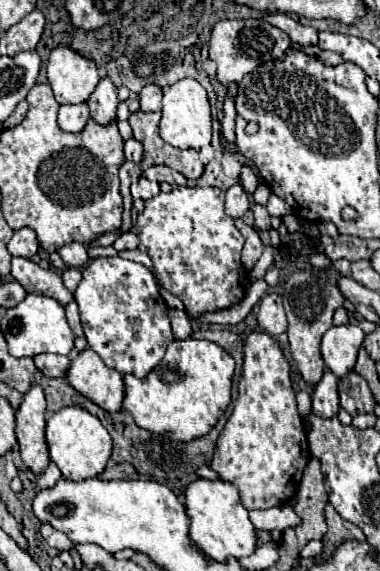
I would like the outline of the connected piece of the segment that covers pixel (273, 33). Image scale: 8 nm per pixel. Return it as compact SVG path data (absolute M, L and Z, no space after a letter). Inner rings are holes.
M225 19L219 21L209 39L209 57L217 63L217 79L229 87L239 83L243 75L253 71L265 59L279 59L289 49L289 37L285 31L269 25L263 19Z

